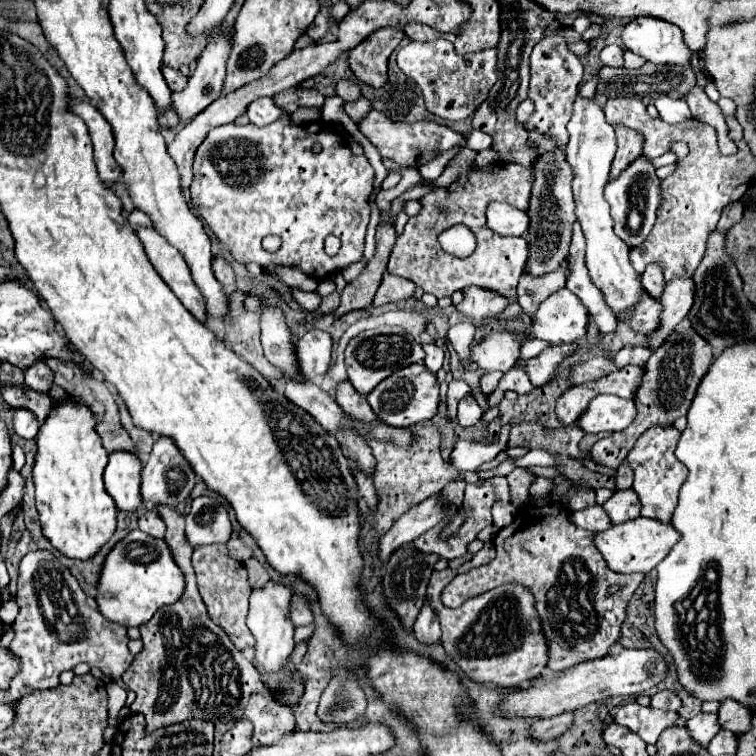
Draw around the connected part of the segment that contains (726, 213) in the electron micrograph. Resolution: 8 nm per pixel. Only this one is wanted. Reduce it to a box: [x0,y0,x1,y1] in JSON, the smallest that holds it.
[717,201,744,231]

